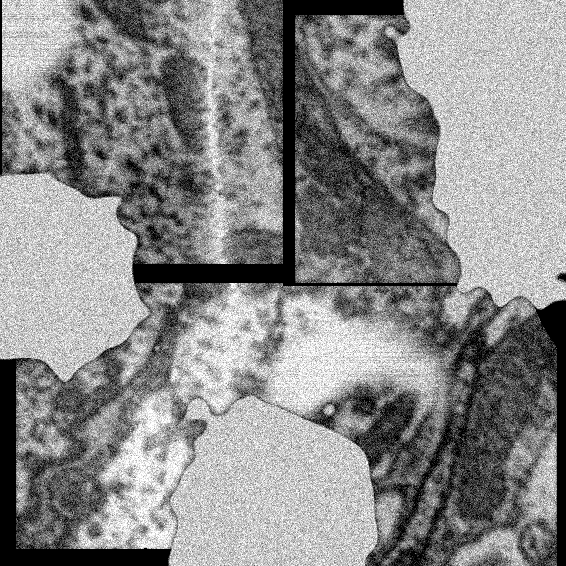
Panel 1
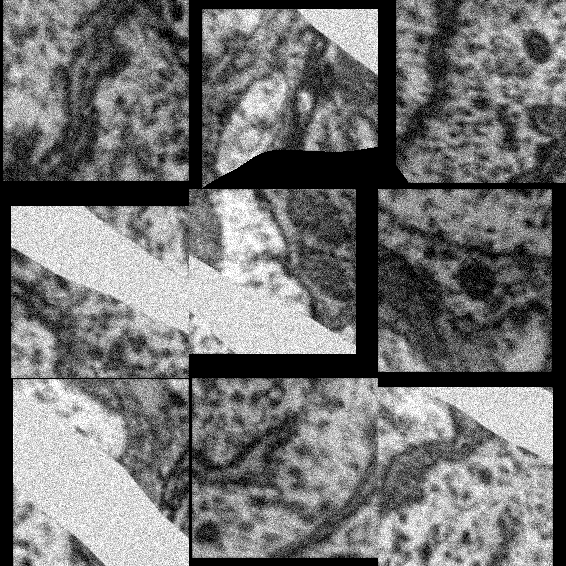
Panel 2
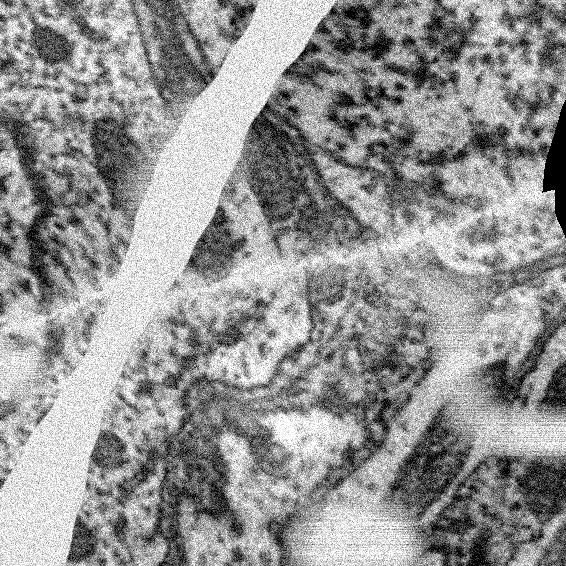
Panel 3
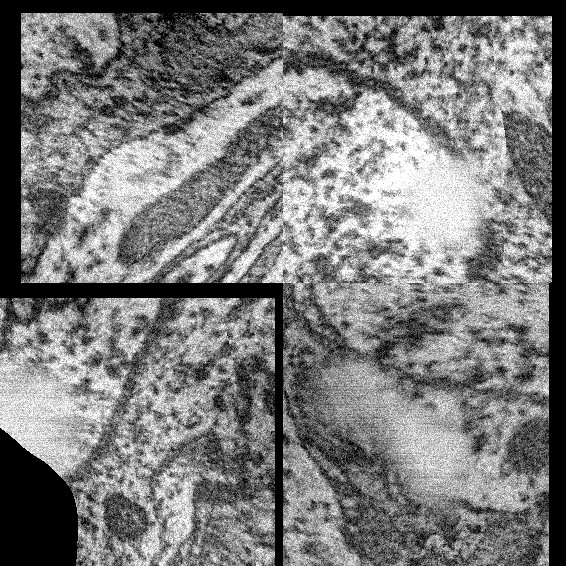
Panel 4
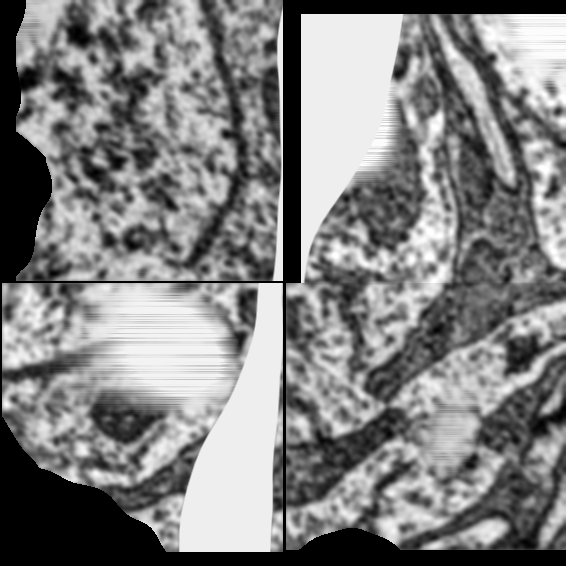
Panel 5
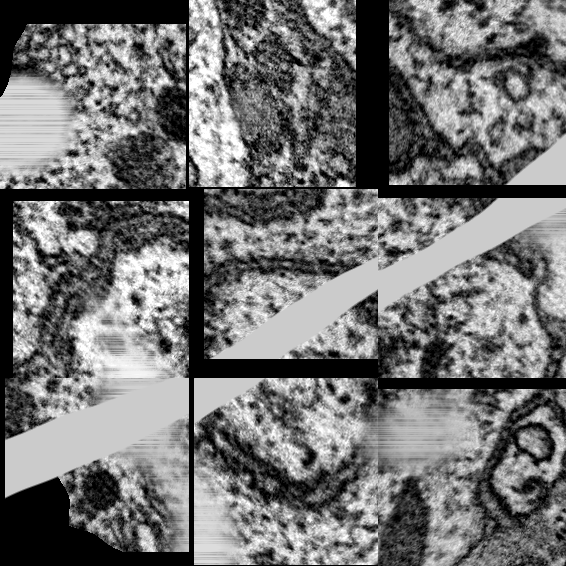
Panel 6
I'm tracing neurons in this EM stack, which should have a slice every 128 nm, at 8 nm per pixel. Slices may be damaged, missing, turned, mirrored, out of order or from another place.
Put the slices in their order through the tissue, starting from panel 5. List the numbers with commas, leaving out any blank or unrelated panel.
5, 4, 3, 1, 2, 6

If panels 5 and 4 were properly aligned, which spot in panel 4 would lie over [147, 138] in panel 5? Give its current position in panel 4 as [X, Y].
[377, 266]

